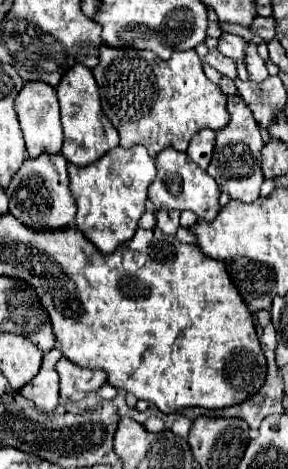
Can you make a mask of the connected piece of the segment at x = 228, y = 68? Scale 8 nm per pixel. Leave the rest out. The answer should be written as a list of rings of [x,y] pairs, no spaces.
[[[218,49],[208,51],[206,63],[210,63],[220,75],[230,77],[230,79],[236,79],[236,63],[232,63],[230,59],[226,59],[226,55],[222,55]]]

